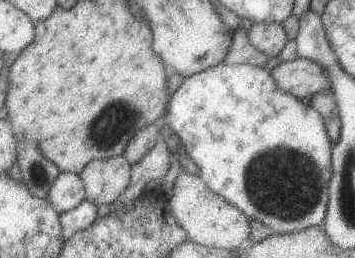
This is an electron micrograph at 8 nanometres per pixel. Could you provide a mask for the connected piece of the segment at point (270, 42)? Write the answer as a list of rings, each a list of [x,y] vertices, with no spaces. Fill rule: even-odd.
[[[256,23],[249,29],[248,38],[253,47],[275,61],[288,42],[283,23]]]

